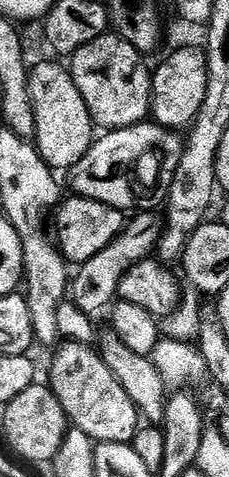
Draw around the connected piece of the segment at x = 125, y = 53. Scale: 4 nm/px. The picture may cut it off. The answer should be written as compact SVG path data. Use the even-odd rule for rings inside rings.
M113 31L101 33L90 43L84 43L69 54L68 68L95 126L113 131L143 124L150 117L151 70L146 70L143 54L132 43Z

